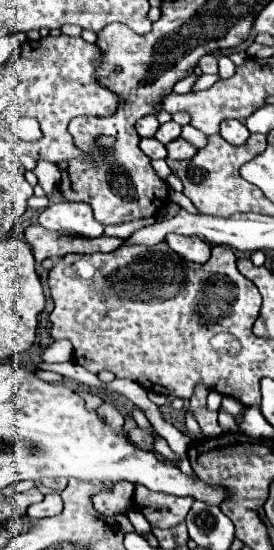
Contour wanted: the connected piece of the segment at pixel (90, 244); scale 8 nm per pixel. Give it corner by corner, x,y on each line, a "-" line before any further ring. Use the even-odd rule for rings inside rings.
29,225
25,229
25,241
33,247
37,263
41,263
47,257
65,257
67,253
109,253
125,243
123,239
105,235
97,239
87,239
67,233
53,233
41,225

